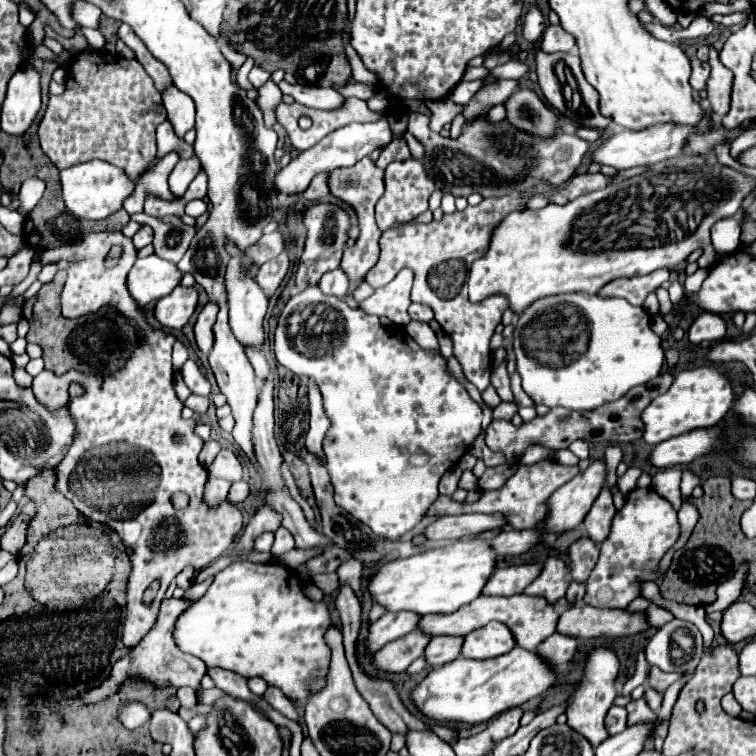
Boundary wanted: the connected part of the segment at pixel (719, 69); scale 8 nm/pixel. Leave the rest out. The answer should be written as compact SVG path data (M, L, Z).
M710 48L710 78L706 84L706 92L708 92L708 102L710 108L714 110L714 114L718 118L726 116L726 112L730 110L730 96L732 96L732 72L720 64L718 60L718 52L714 48Z

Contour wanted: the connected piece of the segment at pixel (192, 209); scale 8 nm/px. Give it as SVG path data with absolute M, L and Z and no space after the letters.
M192 200L192 202L186 204L186 210L184 212L188 216L192 216L192 218L198 218L198 216L202 216L206 212L206 202L204 200Z

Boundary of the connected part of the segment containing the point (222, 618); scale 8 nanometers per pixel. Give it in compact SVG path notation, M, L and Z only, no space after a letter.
M238 562L216 574L208 592L178 616L174 640L182 652L200 658L206 666L222 666L246 678L262 676L304 704L308 690L320 690L324 684L330 662L324 632L330 624L326 602L308 600L294 570Z

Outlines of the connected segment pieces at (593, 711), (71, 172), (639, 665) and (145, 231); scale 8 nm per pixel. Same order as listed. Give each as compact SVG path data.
M598 646L598 648L590 648L586 654L586 662L584 662L584 674L582 680L578 682L578 686L574 688L572 696L568 698L568 706L566 706L566 718L568 718L568 726L574 728L578 734L582 734L584 738L590 740L590 744L596 748L602 740L608 738L606 728L604 728L604 716L608 712L608 708L612 706L614 698L616 698L616 678L618 678L618 656L614 650L606 648L606 646Z
M90 160L60 170L60 182L62 182L62 198L66 212L70 212L76 218L88 218L88 220L102 220L118 212L122 208L122 202L134 190L134 182L128 180L128 176L120 168L110 166L108 162L102 160Z
M644 649L640 650L636 661L636 670L632 678L627 680L622 688L622 695L630 695L639 685L644 684L648 678L650 665L646 660Z
M142 226L142 228L134 234L132 242L134 242L134 246L136 246L138 250L144 248L146 244L150 244L150 242L152 242L152 228L150 228L150 226Z

